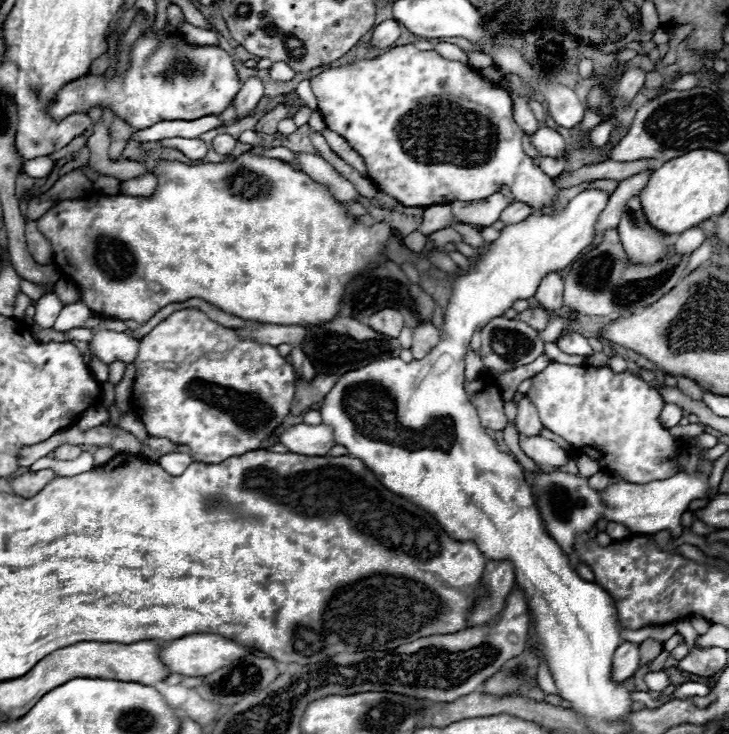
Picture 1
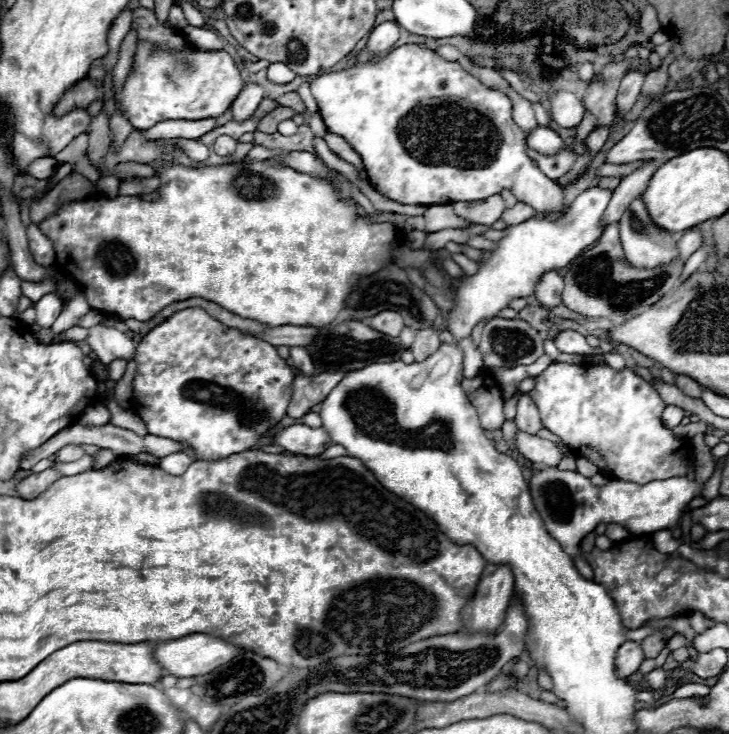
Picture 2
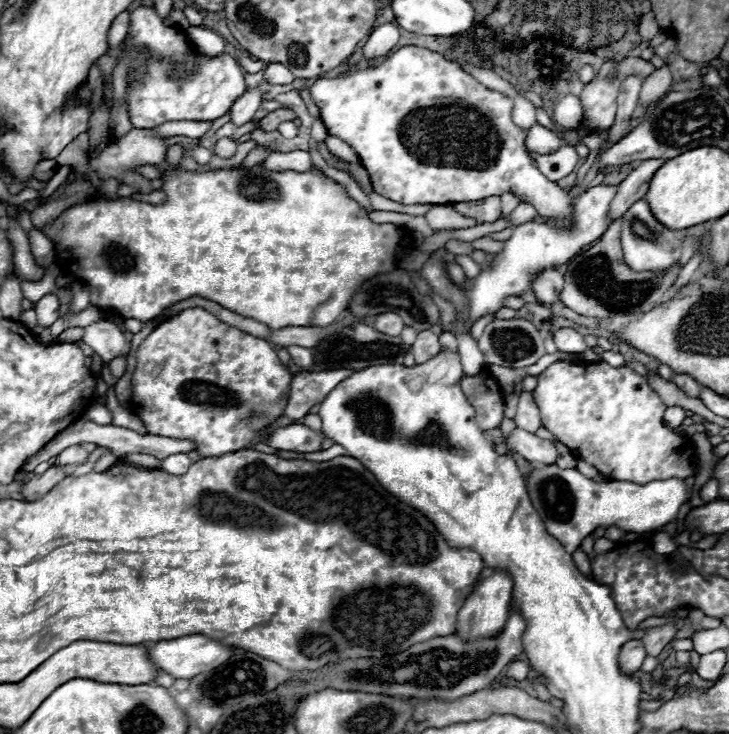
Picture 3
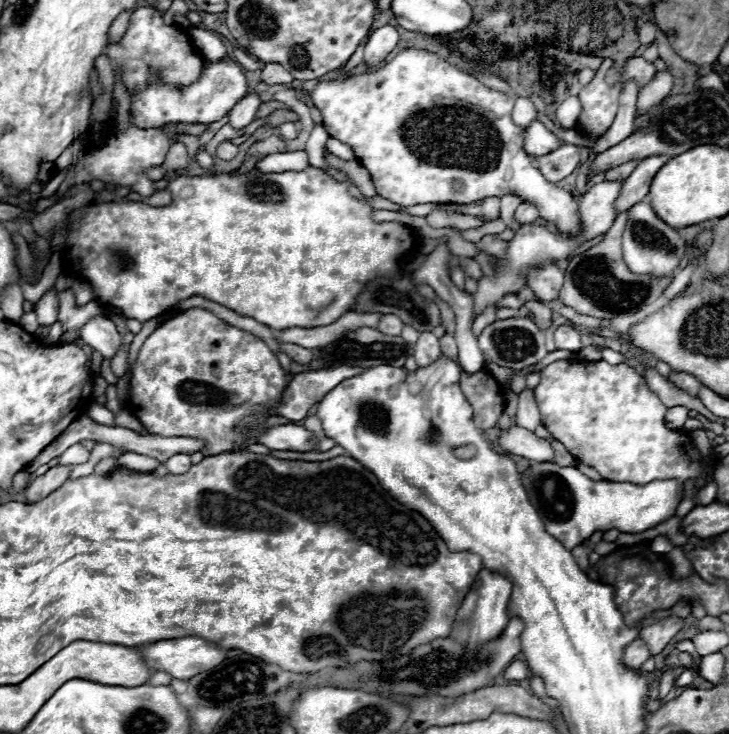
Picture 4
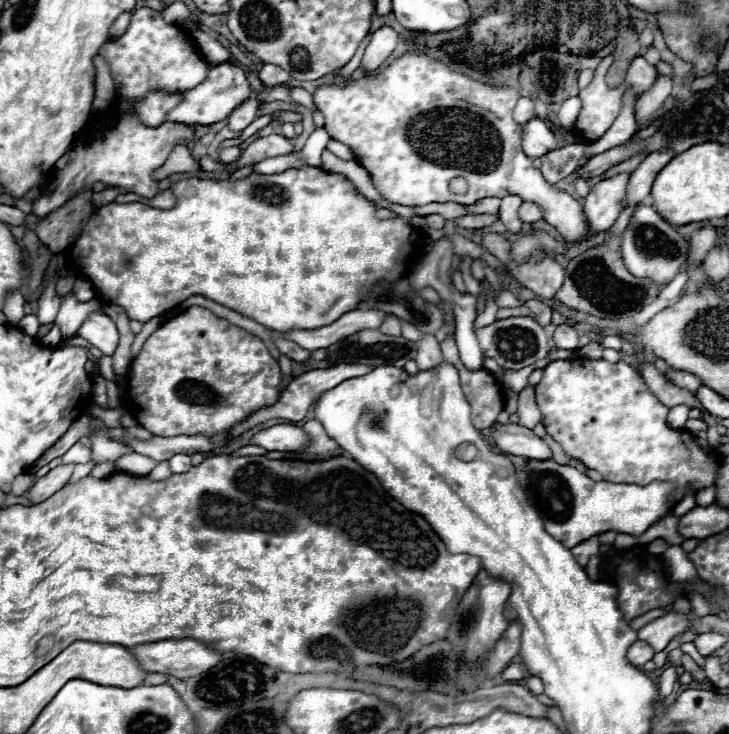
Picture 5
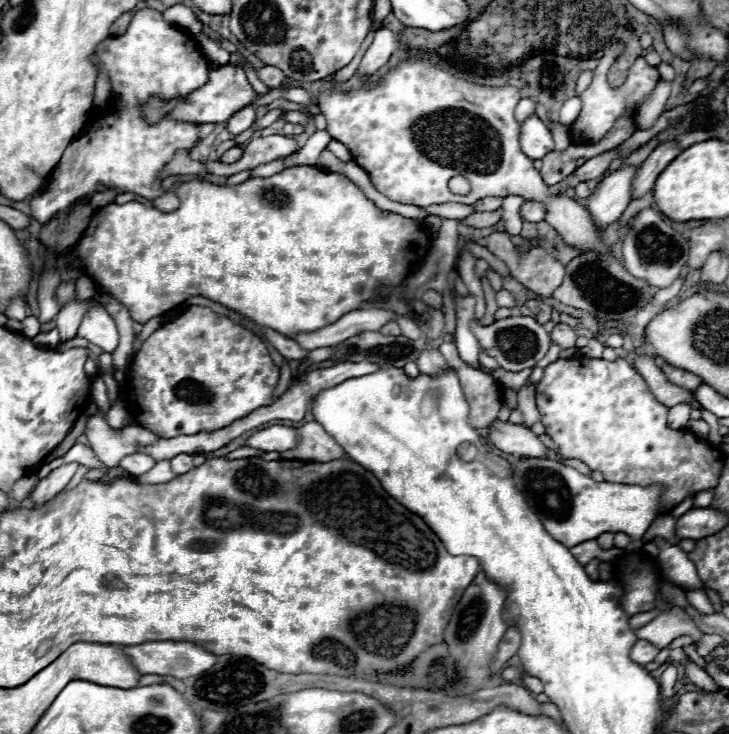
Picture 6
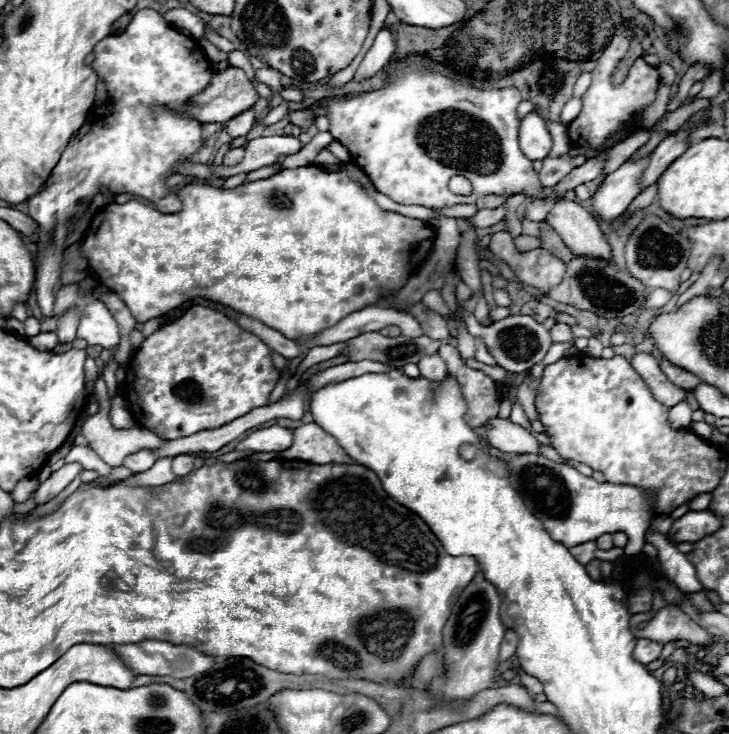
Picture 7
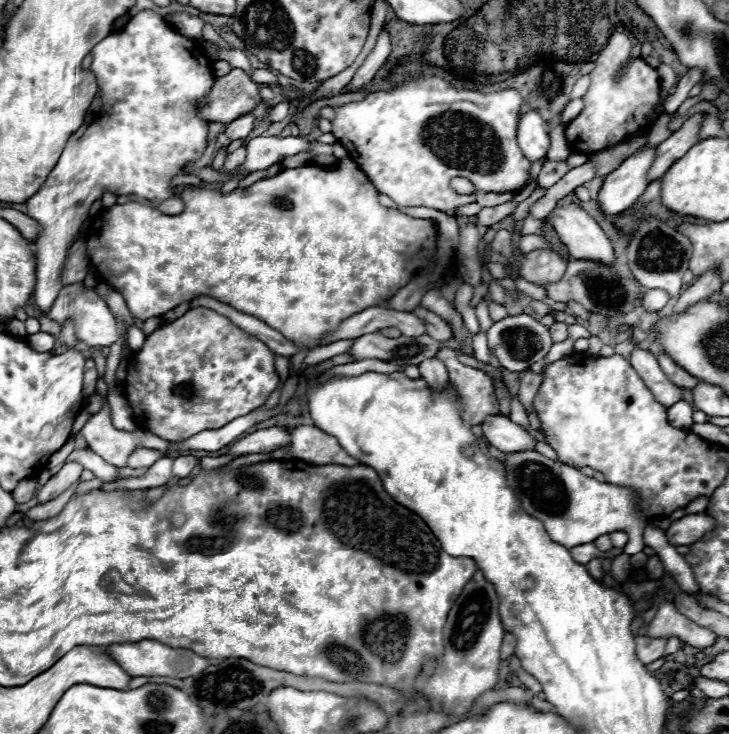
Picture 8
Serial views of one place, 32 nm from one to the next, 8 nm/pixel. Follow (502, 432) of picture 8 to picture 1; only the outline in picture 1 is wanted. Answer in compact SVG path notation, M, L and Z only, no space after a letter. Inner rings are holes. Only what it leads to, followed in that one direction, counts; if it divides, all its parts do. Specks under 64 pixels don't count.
M520 434L520 448L528 458L532 458L536 464L544 468L558 468L568 460L566 450L562 450L556 442L546 440L542 436Z

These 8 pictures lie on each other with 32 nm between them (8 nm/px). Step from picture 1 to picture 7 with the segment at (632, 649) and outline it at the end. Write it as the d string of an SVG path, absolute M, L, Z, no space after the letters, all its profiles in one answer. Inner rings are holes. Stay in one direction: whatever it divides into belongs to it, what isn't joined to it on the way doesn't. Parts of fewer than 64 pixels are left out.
M638 638L636 648L634 648L634 658L642 664L650 664L660 656L662 648L664 648L664 644L660 644L660 642L654 642L648 638Z

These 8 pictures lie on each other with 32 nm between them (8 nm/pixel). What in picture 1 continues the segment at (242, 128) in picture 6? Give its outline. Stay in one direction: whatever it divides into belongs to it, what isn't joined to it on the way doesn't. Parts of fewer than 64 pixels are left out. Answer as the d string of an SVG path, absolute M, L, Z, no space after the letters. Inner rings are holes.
M248 78L242 84L242 90L236 94L234 98L234 108L236 108L236 116L238 118L246 118L254 112L254 108L258 106L260 98L264 96L264 86L258 78Z

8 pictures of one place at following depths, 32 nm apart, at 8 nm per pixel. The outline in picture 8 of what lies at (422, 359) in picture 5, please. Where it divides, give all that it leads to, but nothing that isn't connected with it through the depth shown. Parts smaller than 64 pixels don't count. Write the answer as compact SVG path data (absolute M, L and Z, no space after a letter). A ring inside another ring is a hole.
M428 358L428 360L422 360L418 364L420 368L420 374L422 378L428 382L428 386L436 392L442 392L448 388L448 372L446 372L446 366L436 360L436 358Z

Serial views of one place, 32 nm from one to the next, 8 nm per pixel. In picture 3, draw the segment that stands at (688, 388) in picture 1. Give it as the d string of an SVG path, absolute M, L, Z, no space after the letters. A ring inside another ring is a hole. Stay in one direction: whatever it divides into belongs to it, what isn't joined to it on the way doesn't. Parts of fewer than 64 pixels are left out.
M672 374L672 382L674 382L680 390L684 390L688 396L698 398L698 394L700 394L700 384L698 384L692 376L688 376L688 374Z

